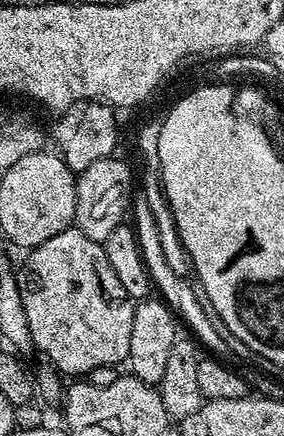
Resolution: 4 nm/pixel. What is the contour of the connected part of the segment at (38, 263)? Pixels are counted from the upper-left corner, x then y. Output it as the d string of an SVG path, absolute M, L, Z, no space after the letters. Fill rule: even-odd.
M76 226L65 228L60 234L56 234L56 238L48 238L48 242L44 242L40 246L29 249L25 253L26 261L17 269L16 277L18 279L18 288L20 292L20 302L24 304L24 315L28 318L28 330L32 334L32 342L37 351L42 351L47 356L49 363L53 365L59 373L74 376L70 378L82 378L89 374L92 370L96 370L96 366L118 366L129 357L130 343L132 342L132 314L134 313L135 301L131 300L128 290L124 290L124 286L120 286L120 281L116 279L116 274L112 270L111 264L108 262L108 254L104 254L102 244L99 241L88 238L88 234L84 234Z

